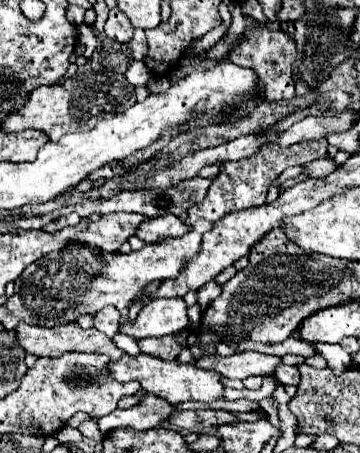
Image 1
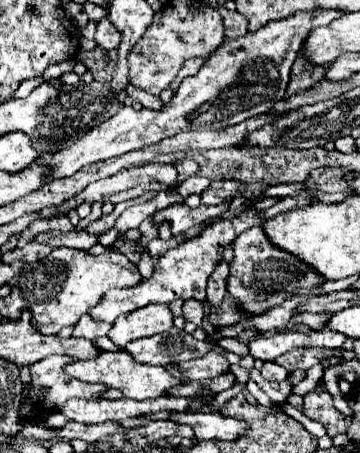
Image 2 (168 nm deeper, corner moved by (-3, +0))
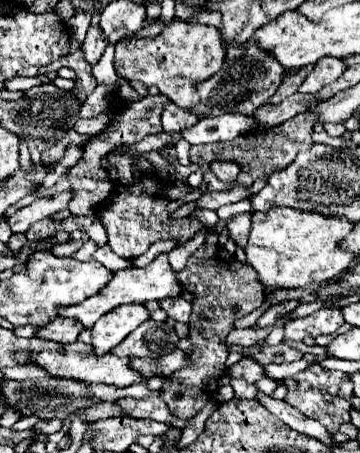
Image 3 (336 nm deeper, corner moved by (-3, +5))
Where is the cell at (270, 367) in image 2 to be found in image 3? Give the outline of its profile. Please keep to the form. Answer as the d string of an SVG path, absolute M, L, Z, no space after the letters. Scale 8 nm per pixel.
M243 357L239 363L235 363L233 367L229 367L227 373L231 377L241 377L241 379L245 379L249 383L257 383L257 381L261 381L261 379L267 377L263 365L257 363L257 361L253 361L251 357Z

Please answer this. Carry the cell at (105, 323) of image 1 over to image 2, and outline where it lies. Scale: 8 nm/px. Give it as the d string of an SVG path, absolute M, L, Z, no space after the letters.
M85 314L85 316L81 316L79 322L75 324L71 336L75 336L75 338L85 338L85 340L95 340L95 338L99 338L99 336L107 336L109 330L111 330L111 324L107 324L107 322L97 322L97 320L93 320L91 316Z

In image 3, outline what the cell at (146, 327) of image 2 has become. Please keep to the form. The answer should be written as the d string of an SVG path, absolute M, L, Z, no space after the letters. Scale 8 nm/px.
M129 303L113 309L113 313L101 317L101 321L97 321L97 325L91 329L91 345L95 353L109 353L145 321L149 321L149 311L143 303Z

